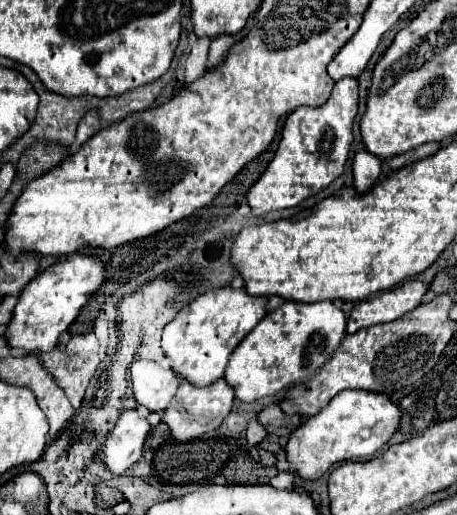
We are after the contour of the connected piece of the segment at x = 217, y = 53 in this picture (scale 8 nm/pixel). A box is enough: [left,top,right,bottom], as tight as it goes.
[207,28,247,68]

